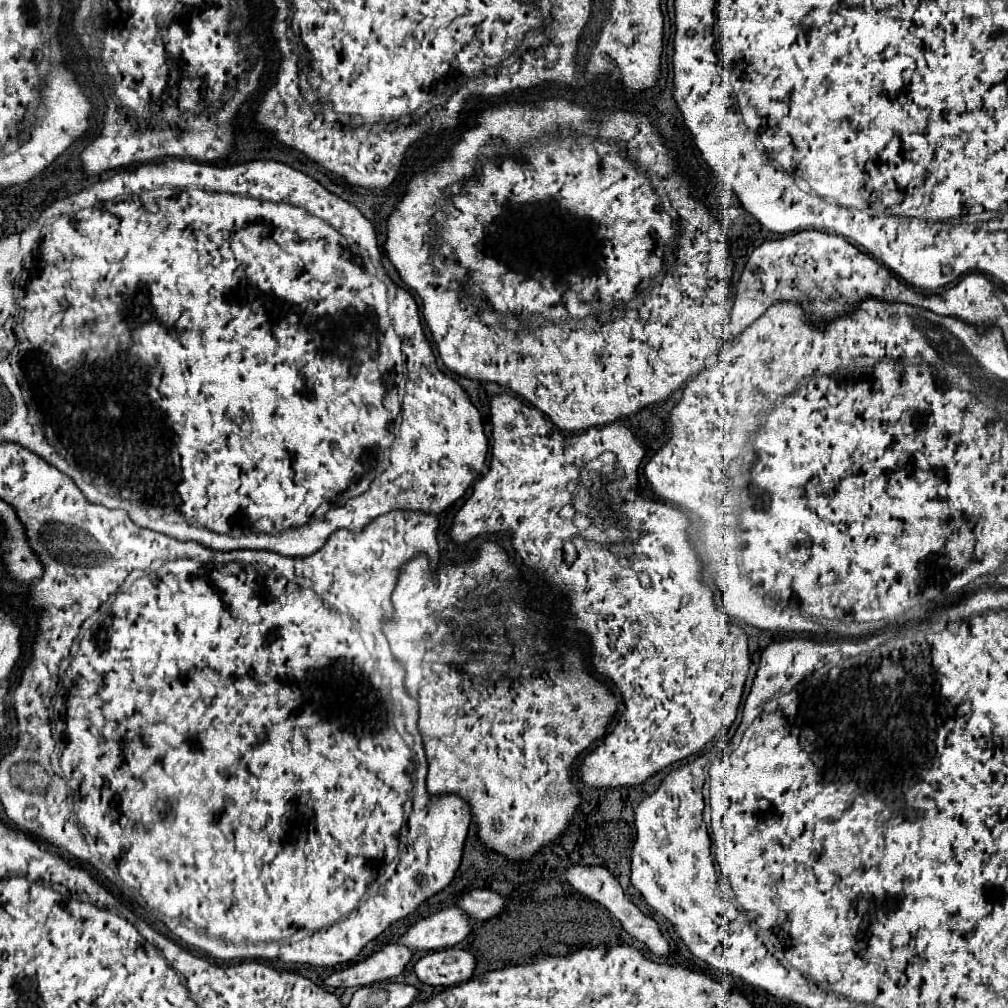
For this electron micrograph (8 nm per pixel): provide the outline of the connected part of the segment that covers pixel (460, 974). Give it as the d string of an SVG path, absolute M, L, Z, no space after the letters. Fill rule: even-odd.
M444 948L422 956L414 970L426 984L454 986L472 978L476 970L476 958L460 948Z

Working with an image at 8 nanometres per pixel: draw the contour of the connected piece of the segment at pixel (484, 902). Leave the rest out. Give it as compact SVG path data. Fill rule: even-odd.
M472 890L468 894L464 894L458 900L458 906L470 914L470 918L494 918L498 914L502 914L502 910L508 906L508 898L494 892L494 890Z

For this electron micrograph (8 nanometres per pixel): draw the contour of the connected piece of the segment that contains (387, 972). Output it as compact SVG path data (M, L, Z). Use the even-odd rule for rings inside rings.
M388 944L380 952L368 956L366 960L330 974L324 980L324 984L332 988L342 988L342 986L360 988L360 986L370 986L374 982L382 982L388 978L396 978L404 972L412 956L414 956L414 950L410 950L408 946Z

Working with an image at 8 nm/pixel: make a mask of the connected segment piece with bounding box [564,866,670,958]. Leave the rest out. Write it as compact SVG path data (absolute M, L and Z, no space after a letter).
M572 866L572 868L568 868L568 870L564 872L564 876L566 876L566 880L568 880L580 894L584 894L584 896L588 896L590 900L594 900L594 902L606 906L608 912L610 912L616 920L620 920L620 924L624 926L624 930L626 930L632 938L636 938L636 940L640 940L642 944L646 944L652 954L656 954L656 956L660 956L660 958L666 958L666 956L670 954L670 944L668 944L668 940L662 936L658 924L656 924L652 918L644 916L644 914L634 906L634 902L632 902L630 898L626 898L626 894L622 892L622 886L618 884L618 880L616 880L606 868L602 868L602 866Z

